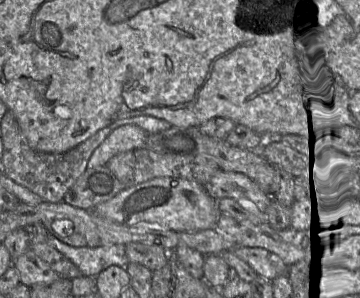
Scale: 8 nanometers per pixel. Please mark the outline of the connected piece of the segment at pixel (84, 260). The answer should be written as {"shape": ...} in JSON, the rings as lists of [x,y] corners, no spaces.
{"shape":[[[52,234],[47,235],[47,242],[74,263],[83,275],[92,278],[111,265],[126,267],[129,263],[124,244],[73,247],[60,241]]]}

